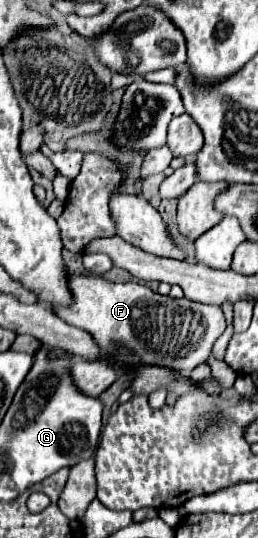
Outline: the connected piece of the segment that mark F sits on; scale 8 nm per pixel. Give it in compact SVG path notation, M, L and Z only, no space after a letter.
M70 274L70 294L74 294L74 302L70 306L58 306L54 310L62 320L78 326L94 336L100 346L110 346L110 342L122 342L128 346L142 364L148 366L164 366L174 370L194 370L212 350L212 344L226 328L226 318L220 306L190 302L188 298L170 298L158 292L150 292L150 288L126 282L110 282L92 274Z

